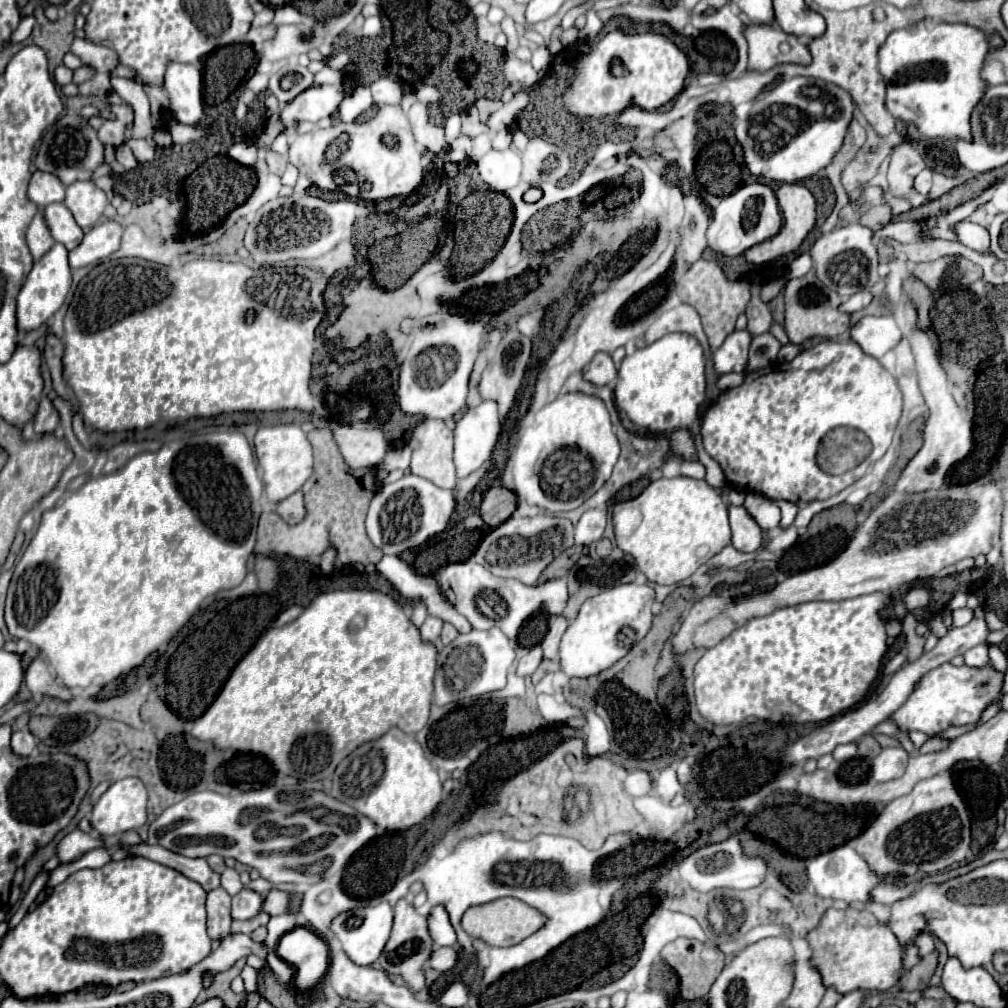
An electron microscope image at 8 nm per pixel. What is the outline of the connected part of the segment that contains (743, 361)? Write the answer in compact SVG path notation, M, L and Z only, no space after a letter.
M747 330L733 332L727 336L721 348L713 352L713 366L717 378L727 372L747 372L747 352L751 344L751 334Z

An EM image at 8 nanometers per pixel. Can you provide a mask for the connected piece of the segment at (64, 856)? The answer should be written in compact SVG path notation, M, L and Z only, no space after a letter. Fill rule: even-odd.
M75 830L71 834L67 834L59 846L57 846L57 854L61 858L61 862L71 862L81 854L87 854L93 848L99 848L101 842L97 840L95 834L87 834L81 830Z

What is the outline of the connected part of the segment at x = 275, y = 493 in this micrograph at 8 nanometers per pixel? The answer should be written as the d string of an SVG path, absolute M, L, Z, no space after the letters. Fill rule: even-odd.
M275 424L275 426L261 426L255 434L255 452L261 466L261 476L265 484L265 494L271 504L281 502L289 494L301 490L301 486L307 482L311 470L313 470L313 458L311 458L311 444L307 440L307 434L301 430L301 426L293 424Z

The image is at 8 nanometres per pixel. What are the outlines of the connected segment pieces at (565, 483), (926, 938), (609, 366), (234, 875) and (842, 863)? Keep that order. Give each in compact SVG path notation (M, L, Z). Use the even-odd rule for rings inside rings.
M569 392L569 394L555 398L547 406L543 406L535 414L533 422L527 428L523 428L519 442L515 446L513 462L511 462L515 492L521 500L541 506L549 512L575 510L609 480L617 458L619 458L619 442L613 432L605 402L593 394Z
M921 932L921 934L917 934L917 938L913 940L913 944L917 946L917 950L919 950L919 956L925 956L925 954L927 954L927 950L933 950L933 948L935 948L933 936L931 936L931 934L927 934L927 932Z
M597 354L593 358L593 362L589 364L589 374L587 378L597 384L597 386L603 386L603 384L611 384L615 378L617 378L617 368L611 360L609 354Z
M225 868L223 874L221 874L221 886L223 886L231 896L235 896L235 894L243 888L243 884L241 884L241 880L239 880L239 872L237 872L235 868Z
M837 846L829 852L823 852L815 858L807 860L807 876L811 880L811 884L815 886L817 894L821 898L833 898L833 900L845 900L847 904L855 904L855 902L867 902L869 900L869 892L877 882L893 882L895 876L887 874L887 876L877 876L869 870L869 866L865 864L865 860L849 846Z

